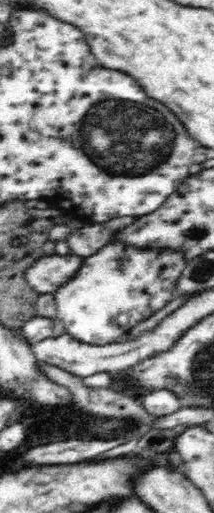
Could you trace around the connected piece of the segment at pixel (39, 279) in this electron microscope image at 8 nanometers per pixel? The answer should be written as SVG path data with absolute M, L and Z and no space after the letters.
M74 253L69 256L43 255L24 270L24 277L40 295L55 294L57 288L61 288L73 278L82 262L83 258Z

